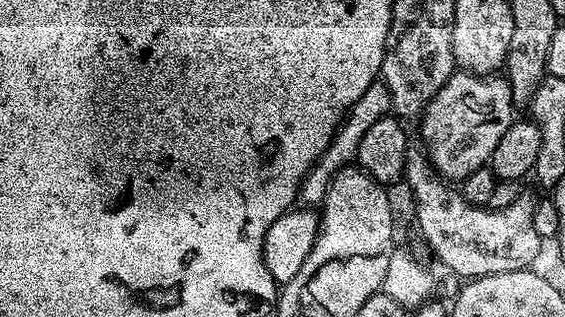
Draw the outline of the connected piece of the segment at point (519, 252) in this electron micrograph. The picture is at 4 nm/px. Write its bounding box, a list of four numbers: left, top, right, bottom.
[405,149,545,280]

